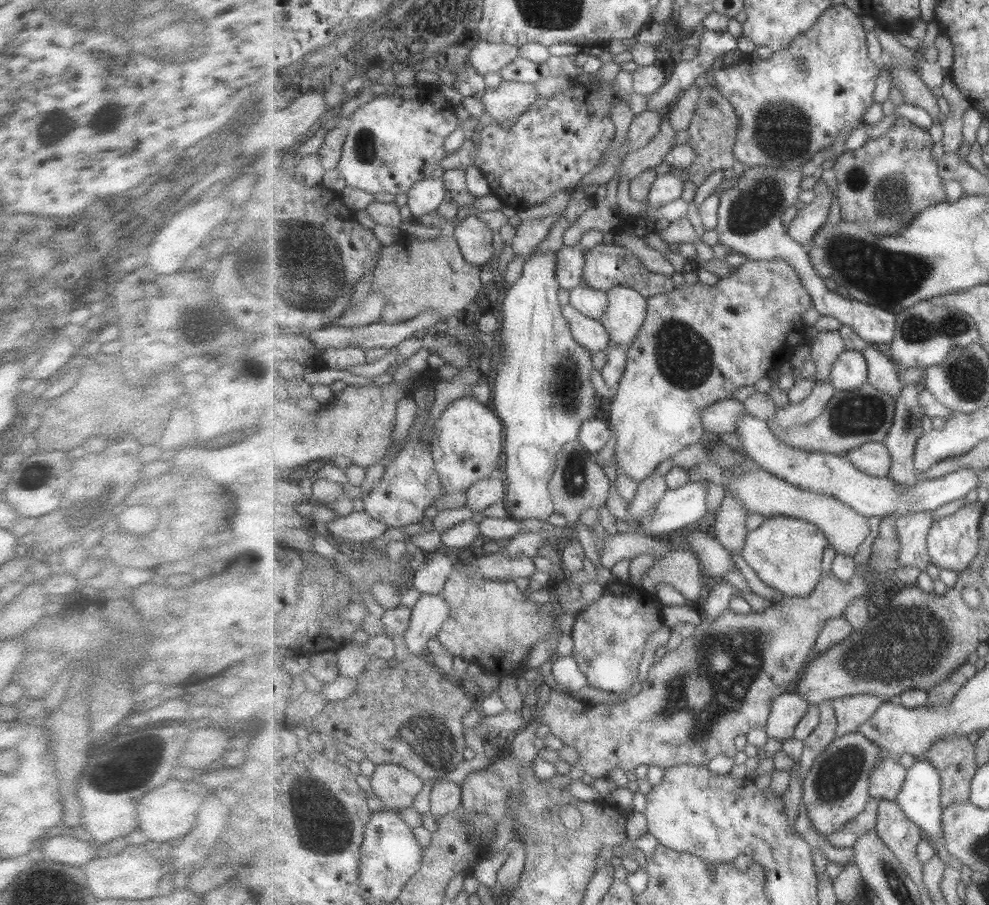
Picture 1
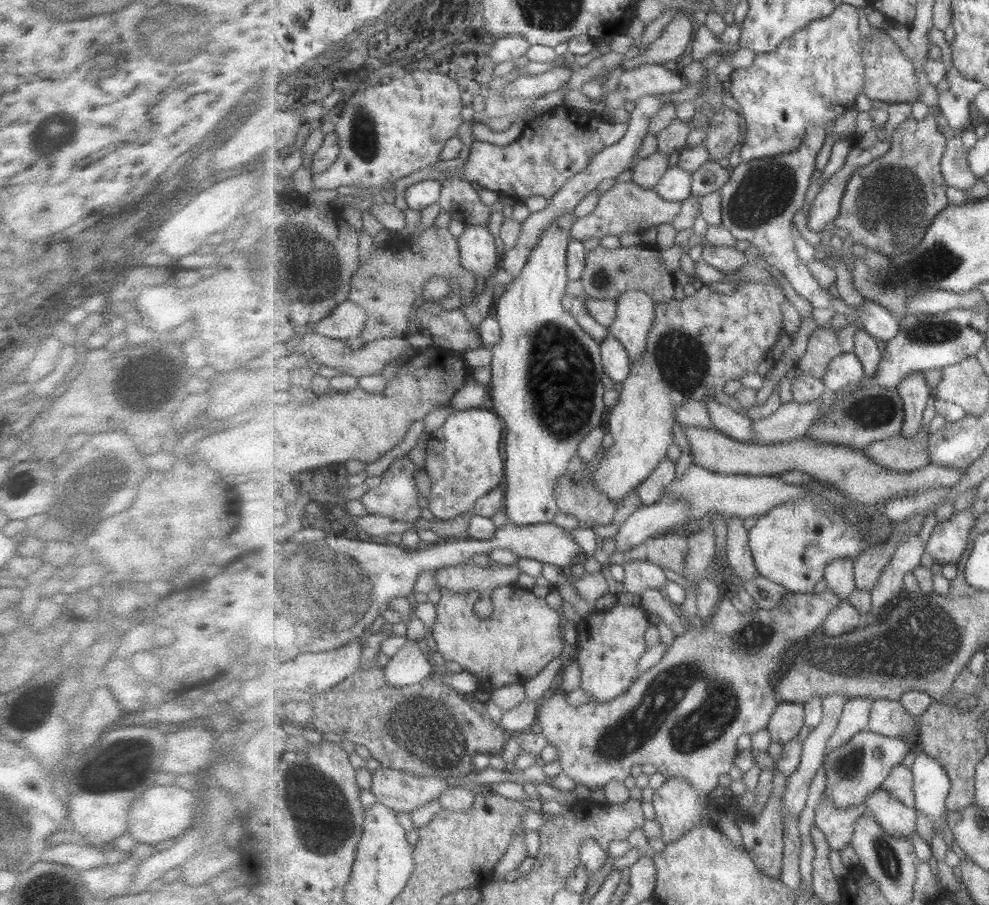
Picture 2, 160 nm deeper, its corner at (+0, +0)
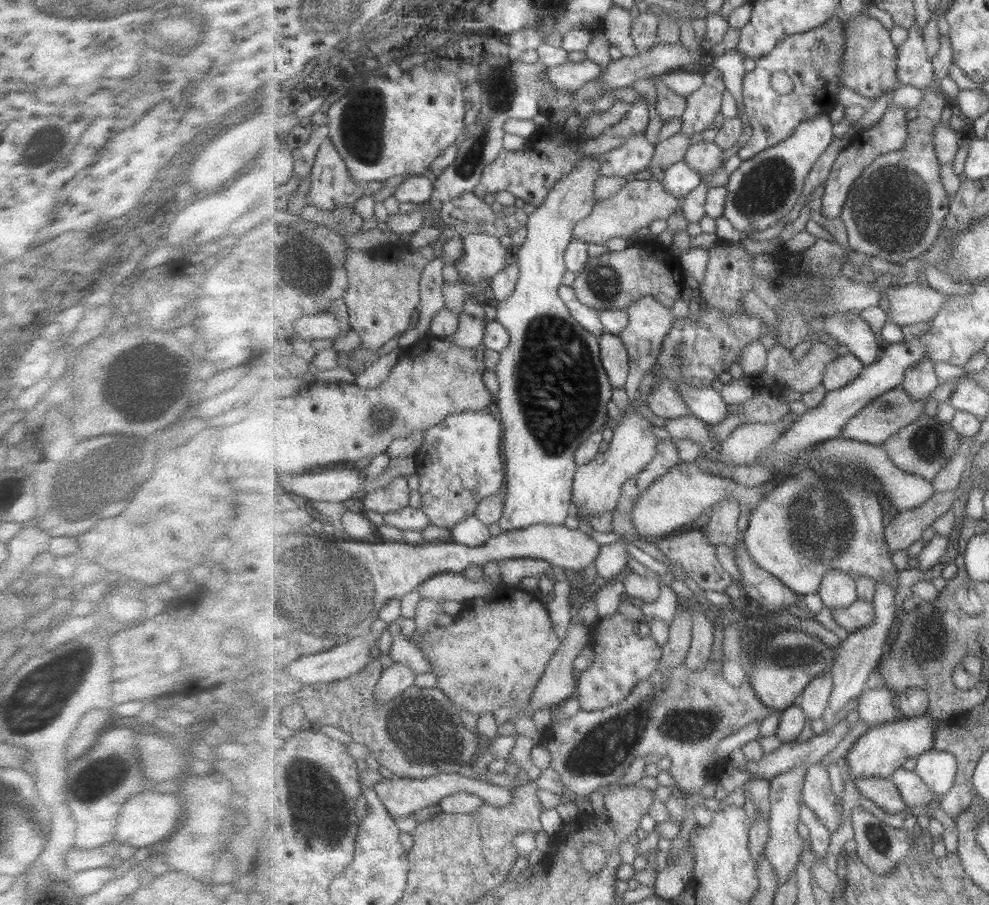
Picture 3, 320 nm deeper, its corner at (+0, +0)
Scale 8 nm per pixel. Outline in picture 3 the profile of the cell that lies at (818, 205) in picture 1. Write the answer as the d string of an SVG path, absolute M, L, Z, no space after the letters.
M889 101L889 105L882 117L873 123L861 125L856 130L854 137L850 139L848 146L839 152L825 181L825 191L821 198L821 210L825 218L831 220L840 216L846 200L850 196L853 183L877 157L901 150L906 145L908 138L906 109L908 108L896 106L896 104Z

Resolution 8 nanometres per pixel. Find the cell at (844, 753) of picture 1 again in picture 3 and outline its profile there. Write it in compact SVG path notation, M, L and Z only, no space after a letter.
M929 714L885 723L878 727L869 727L861 737L856 739L845 755L853 782L855 783L859 777L891 778L896 770L901 769L903 762L921 756L934 748L937 729L938 719Z

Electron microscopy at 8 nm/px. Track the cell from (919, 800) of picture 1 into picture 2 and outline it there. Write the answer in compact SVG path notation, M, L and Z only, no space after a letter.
M922 752L911 767L914 774L916 811L933 822L934 832L939 832L939 822L946 820L946 808L952 782L949 773L939 759Z

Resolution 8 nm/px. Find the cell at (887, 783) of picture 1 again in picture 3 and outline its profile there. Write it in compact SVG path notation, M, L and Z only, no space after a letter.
M896 770L891 779L898 786L904 802L911 809L917 809L919 806L925 806L935 800L934 792L914 771Z

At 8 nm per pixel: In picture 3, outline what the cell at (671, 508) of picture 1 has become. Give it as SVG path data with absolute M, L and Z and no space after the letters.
M626 539L618 540L615 544L603 545L599 556L596 558L599 581L609 583L616 580L617 576L625 570L629 562Z

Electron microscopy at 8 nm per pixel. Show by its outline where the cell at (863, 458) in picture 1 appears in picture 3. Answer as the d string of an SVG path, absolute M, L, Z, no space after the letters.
M923 414L881 445L899 469L933 482L937 474L941 473L941 469L953 459L953 455L958 452L962 443L963 437L950 422L942 422L934 416Z

